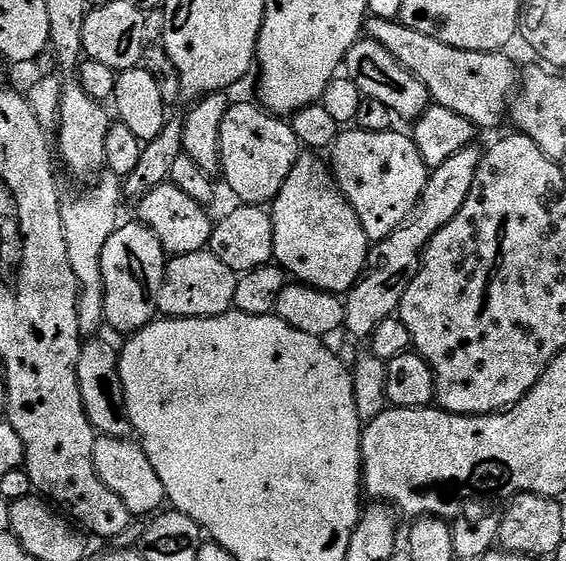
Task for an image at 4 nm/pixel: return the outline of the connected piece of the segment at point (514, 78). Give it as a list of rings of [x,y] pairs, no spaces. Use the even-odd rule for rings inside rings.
[[[370,19],[367,34],[370,39],[378,40],[419,82],[426,85],[434,105],[467,118],[478,129],[493,128],[497,120],[504,116],[506,119],[511,97],[519,87],[519,71],[505,57],[504,51],[476,52],[456,48],[407,27],[400,19]]]

